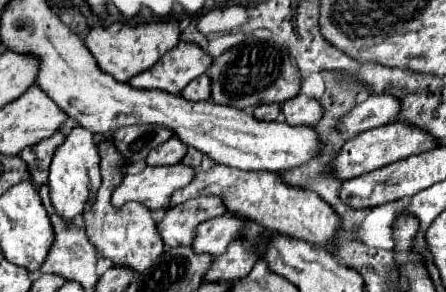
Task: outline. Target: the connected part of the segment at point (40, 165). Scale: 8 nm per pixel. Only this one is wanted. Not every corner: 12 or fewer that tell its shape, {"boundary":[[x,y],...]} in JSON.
{"boundary":[[65,135],[49,139],[21,151],[35,185],[47,183],[53,149]]}

